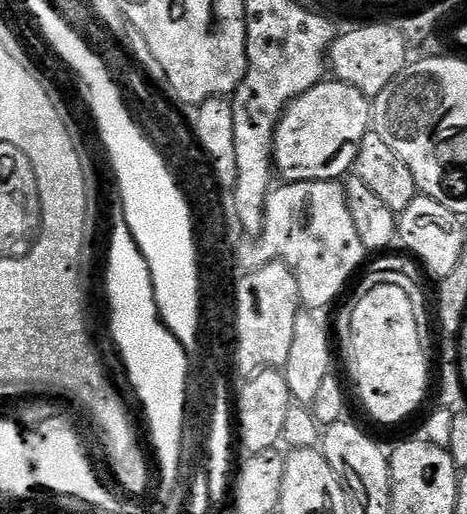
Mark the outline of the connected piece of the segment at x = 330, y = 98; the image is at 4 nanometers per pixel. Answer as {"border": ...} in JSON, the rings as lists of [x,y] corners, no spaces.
{"border":[[[323,79],[282,113],[274,136],[274,167],[283,182],[336,181],[353,170],[360,143],[372,129],[372,101],[356,87]]]}

